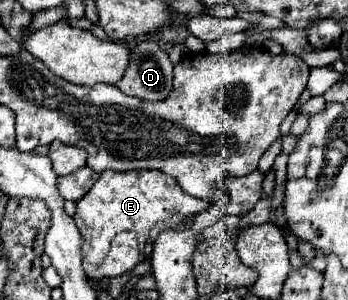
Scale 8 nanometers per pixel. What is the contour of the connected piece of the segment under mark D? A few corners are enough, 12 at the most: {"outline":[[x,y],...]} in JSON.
{"outline":[[155,41],[129,47],[117,81],[127,95],[161,101],[173,63]]}

